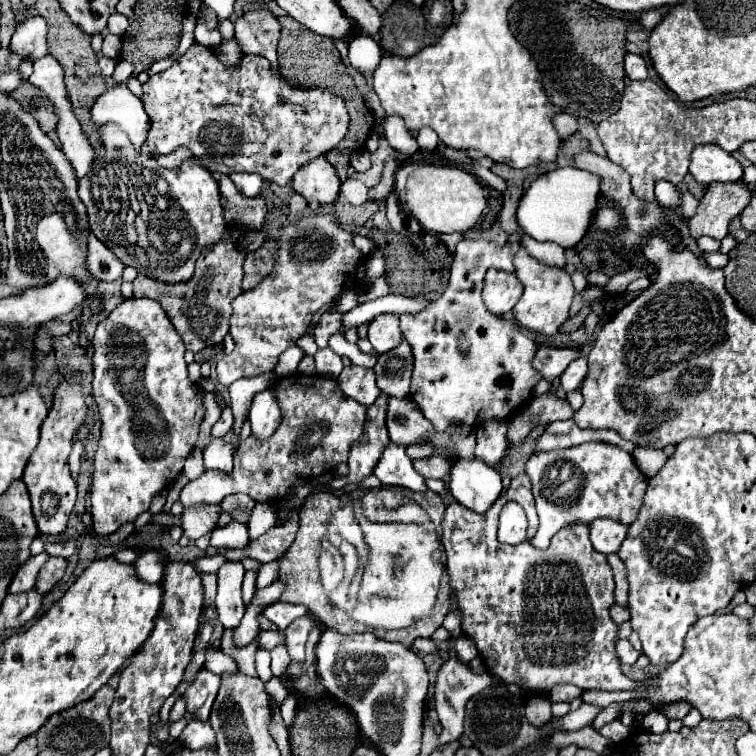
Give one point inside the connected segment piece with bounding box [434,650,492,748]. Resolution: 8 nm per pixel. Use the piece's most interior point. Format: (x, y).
(456, 683)

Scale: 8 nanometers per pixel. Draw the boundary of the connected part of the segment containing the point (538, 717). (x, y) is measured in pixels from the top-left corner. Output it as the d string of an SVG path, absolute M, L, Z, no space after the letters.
M532 696L526 700L526 718L534 726L546 724L552 720L552 704L544 696Z

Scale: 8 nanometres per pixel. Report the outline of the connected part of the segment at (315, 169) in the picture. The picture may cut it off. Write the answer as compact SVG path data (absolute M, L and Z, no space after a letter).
M318 156L300 166L300 170L292 178L292 188L308 202L318 202L324 206L332 204L338 198L340 178L336 176L336 170L326 160L326 156Z

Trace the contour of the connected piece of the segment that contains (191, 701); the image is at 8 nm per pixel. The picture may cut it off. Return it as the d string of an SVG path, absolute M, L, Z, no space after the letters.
M203 668L198 672L194 684L186 690L186 710L192 712L196 720L208 720L216 694L220 688L220 676Z

